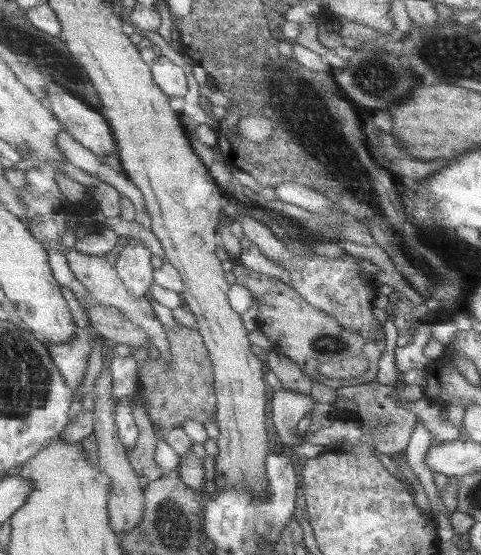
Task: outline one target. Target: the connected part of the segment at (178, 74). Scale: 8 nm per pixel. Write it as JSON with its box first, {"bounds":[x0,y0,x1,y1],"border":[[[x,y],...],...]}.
{"bounds":[152,55,189,99],"border":[[[161,55],[157,58],[157,63],[152,66],[156,82],[161,89],[172,99],[184,99],[189,94],[189,78],[187,72],[171,62],[167,56]]]}

